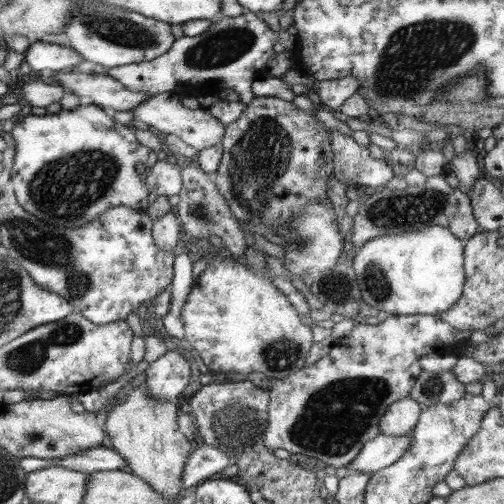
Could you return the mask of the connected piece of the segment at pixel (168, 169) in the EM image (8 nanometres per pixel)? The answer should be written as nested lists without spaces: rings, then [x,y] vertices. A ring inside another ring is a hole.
[[[158,160],[146,175],[150,192],[158,196],[174,196],[181,191],[183,178],[180,167],[166,160]]]

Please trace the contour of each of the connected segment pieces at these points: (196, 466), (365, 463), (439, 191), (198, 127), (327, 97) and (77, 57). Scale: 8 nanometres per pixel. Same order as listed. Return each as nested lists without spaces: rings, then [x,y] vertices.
[[[204,444],[189,455],[186,462],[182,490],[195,489],[198,484],[206,481],[209,476],[220,473],[227,467],[236,464],[234,455],[228,455],[217,447]]]
[[[382,435],[370,441],[357,456],[357,459],[347,466],[349,472],[376,473],[394,462],[398,462],[410,448],[410,435],[392,437]]]
[[[445,174],[430,176],[425,184],[407,186],[400,190],[377,188],[370,191],[353,217],[354,223],[347,234],[347,240],[361,248],[368,241],[382,235],[416,232],[424,230],[427,226],[439,224],[448,226],[458,239],[468,241],[477,234],[478,228],[471,200],[468,194],[463,193],[458,187],[453,188],[444,178]]]
[[[173,92],[152,96],[135,106],[131,111],[136,120],[154,126],[168,135],[179,136],[187,145],[193,146],[199,151],[220,143],[225,133],[225,126],[217,118],[214,118],[206,108],[186,108],[180,102],[179,96]]]
[[[349,76],[333,81],[317,81],[310,91],[313,90],[313,94],[318,95],[322,106],[326,104],[333,110],[340,110],[344,102],[358,92],[358,88],[358,80]]]
[[[36,40],[31,43],[24,55],[24,60],[28,62],[35,76],[40,70],[44,70],[44,68],[48,68],[48,70],[52,70],[52,72],[72,70],[75,66],[78,66],[83,59],[81,54],[77,50],[74,50],[72,47],[65,47],[64,45]]]

